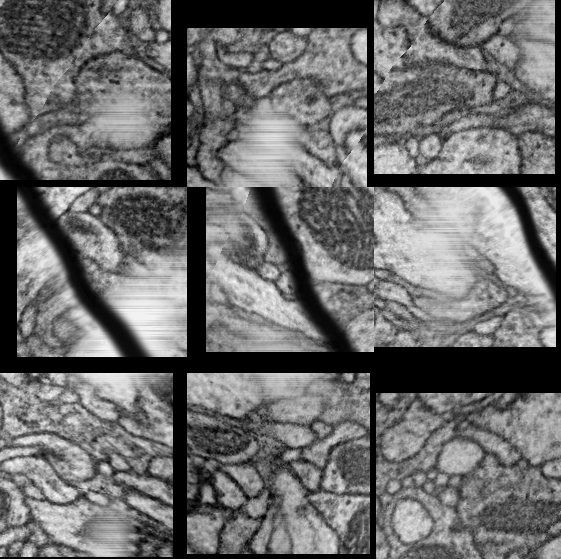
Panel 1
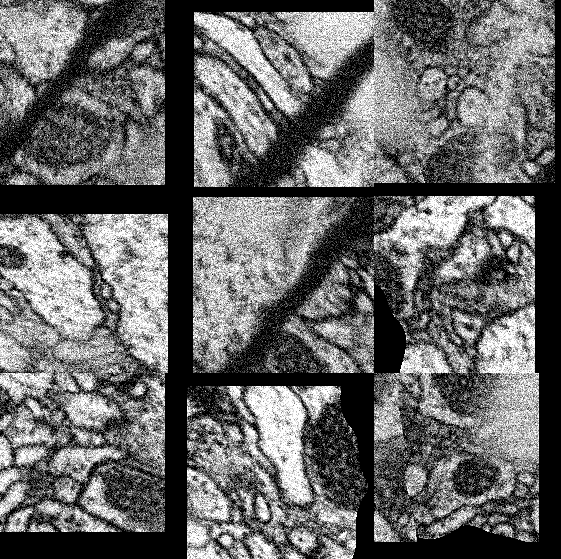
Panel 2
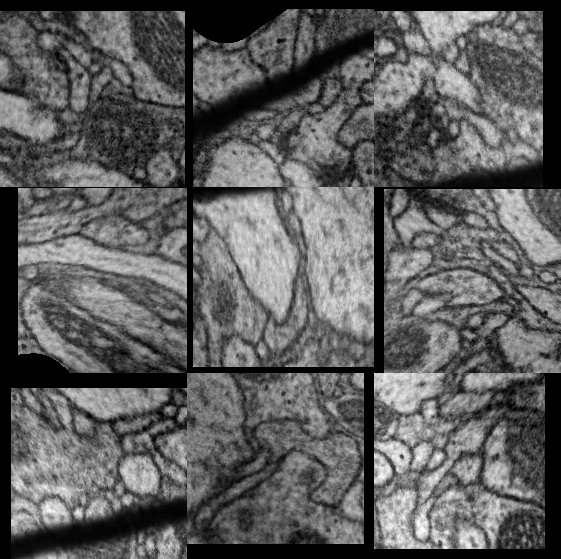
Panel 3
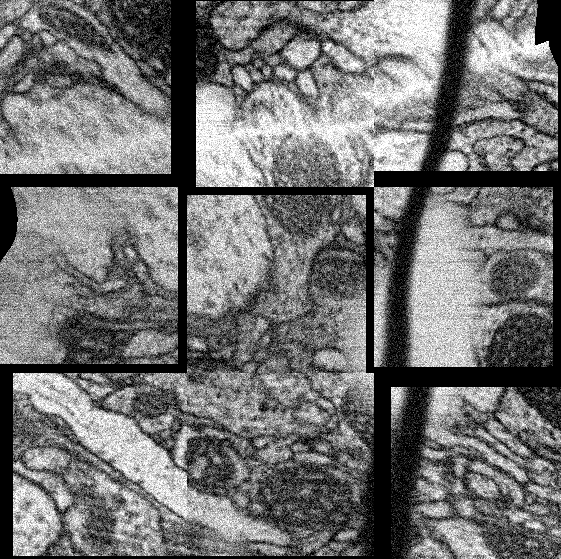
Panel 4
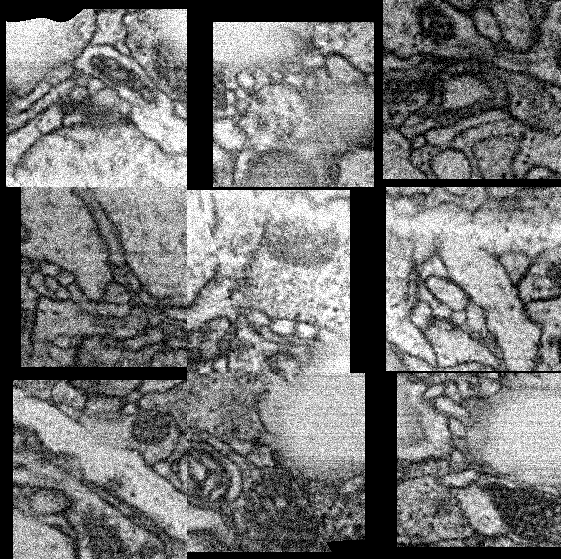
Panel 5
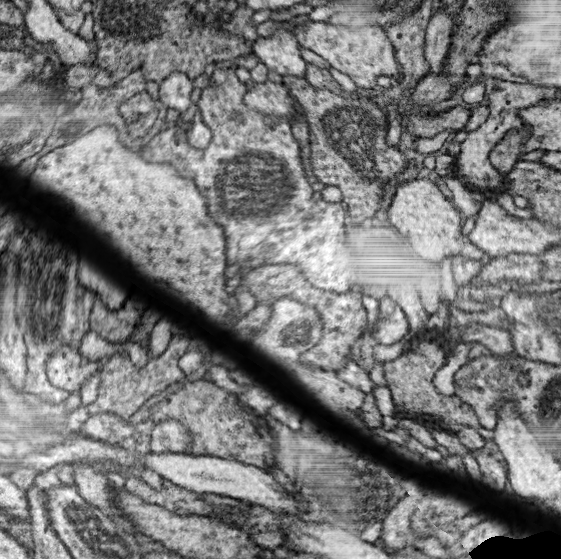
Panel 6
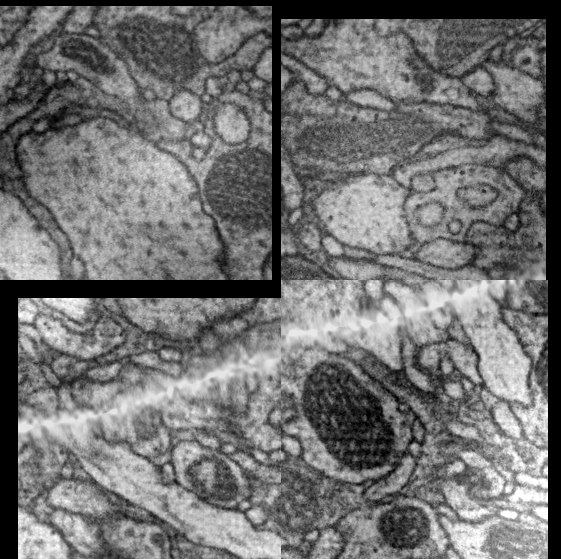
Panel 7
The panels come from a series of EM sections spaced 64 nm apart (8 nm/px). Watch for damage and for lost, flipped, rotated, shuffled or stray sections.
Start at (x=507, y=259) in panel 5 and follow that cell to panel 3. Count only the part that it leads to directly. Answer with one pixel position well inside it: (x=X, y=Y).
(x=468, y=470)

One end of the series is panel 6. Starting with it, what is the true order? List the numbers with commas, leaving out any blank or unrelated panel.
6, 3, 2, 1, 7, 4, 5

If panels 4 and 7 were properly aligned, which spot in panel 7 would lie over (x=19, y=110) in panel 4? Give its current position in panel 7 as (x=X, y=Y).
(x=29, y=143)

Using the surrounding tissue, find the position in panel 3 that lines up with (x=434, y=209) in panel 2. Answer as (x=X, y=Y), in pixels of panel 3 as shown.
(x=389, y=87)

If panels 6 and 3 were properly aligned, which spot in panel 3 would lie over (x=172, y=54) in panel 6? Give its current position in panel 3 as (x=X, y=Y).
(x=41, y=478)

